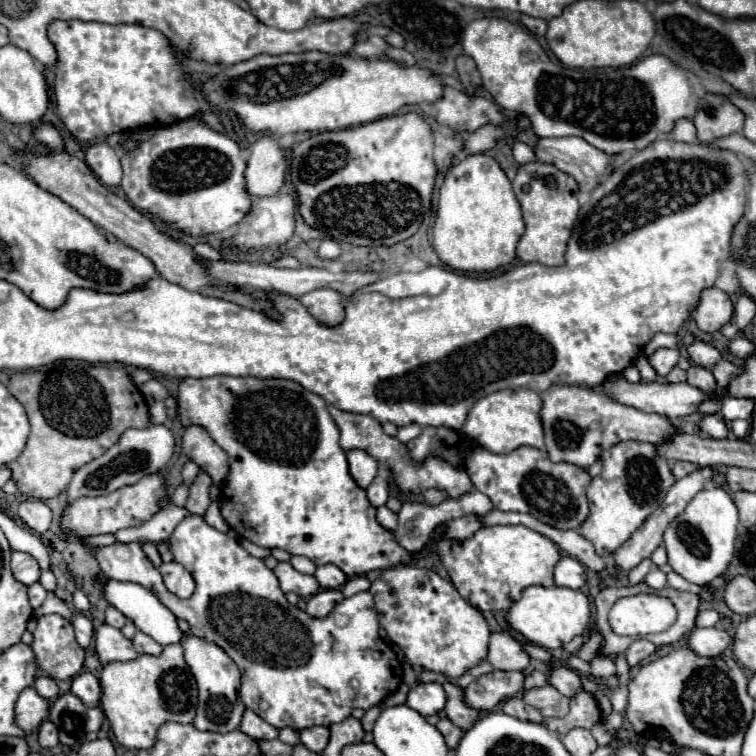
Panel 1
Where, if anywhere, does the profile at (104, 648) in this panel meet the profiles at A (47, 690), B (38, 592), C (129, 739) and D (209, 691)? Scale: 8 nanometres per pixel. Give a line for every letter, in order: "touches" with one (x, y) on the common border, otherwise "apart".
A: apart
B: apart
C: touches (121, 660)
D: apart

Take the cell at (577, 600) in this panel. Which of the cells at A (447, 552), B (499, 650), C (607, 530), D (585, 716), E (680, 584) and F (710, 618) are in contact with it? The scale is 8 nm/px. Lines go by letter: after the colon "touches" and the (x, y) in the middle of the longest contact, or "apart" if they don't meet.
A: touches (528, 587)
B: touches (513, 632)
C: apart
D: apart
E: apart
F: apart

